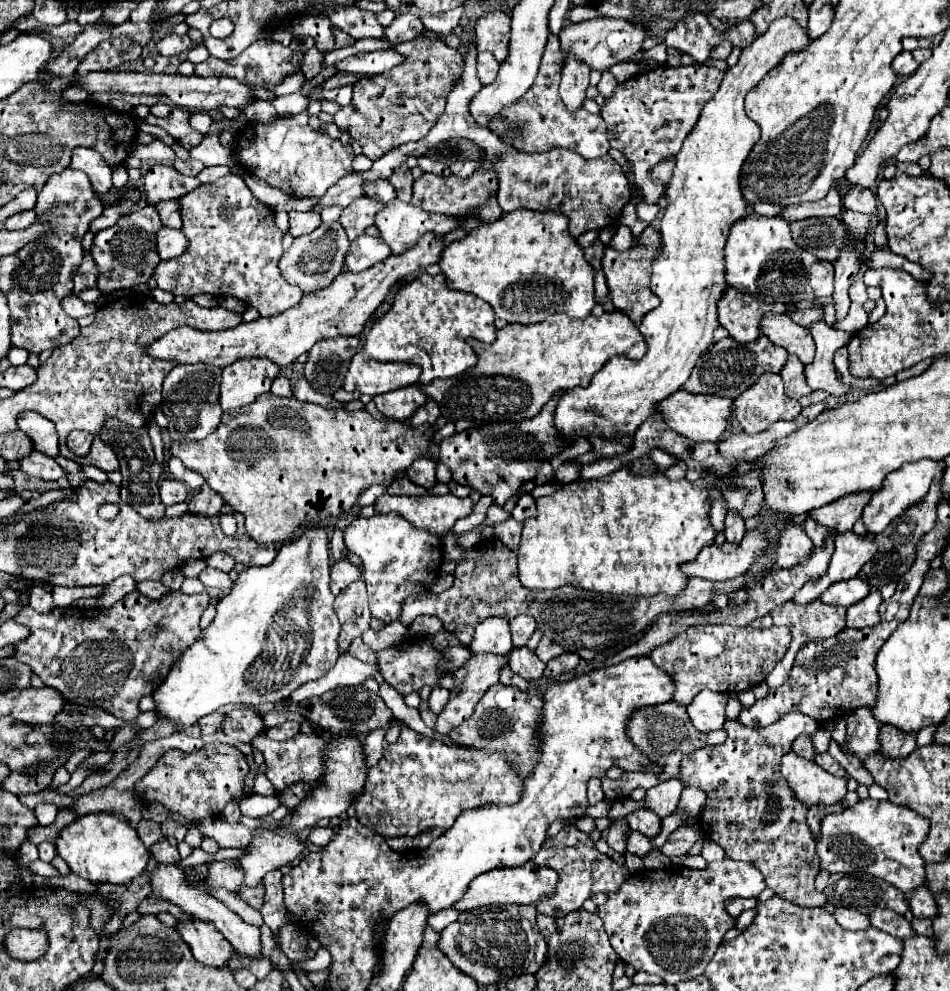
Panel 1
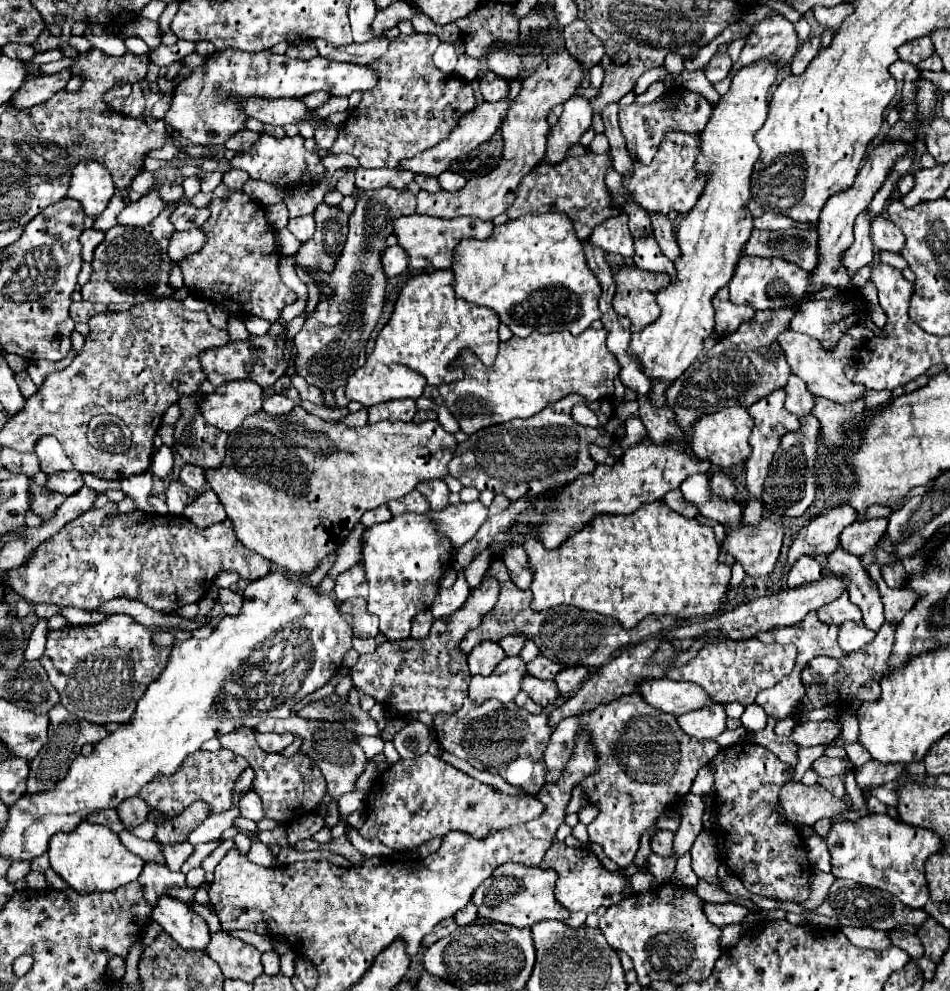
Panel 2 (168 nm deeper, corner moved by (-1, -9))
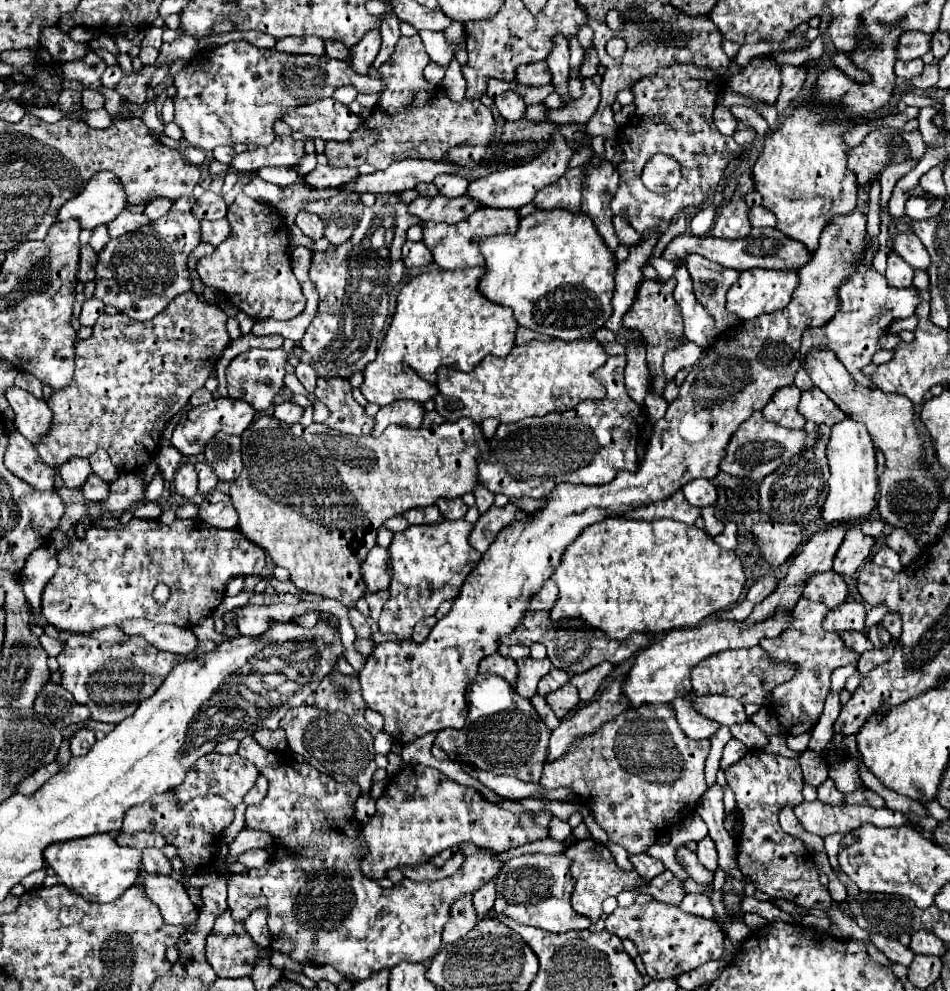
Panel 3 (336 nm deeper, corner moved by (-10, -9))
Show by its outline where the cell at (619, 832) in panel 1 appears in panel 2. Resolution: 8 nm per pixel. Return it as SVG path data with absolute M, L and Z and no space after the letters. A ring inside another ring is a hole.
M641 694L621 696L607 706L559 722L547 744L543 762L547 766L547 782L557 782L570 759L576 735L579 732L589 734L591 744L595 744L597 750L597 770L579 784L599 810L599 816L587 826L589 840L601 844L605 854L619 864L619 868L627 868L633 864L641 834L651 828L663 812L691 792L697 770L719 754L719 744L715 740L687 736L673 714L655 710ZM607 706L613 708L611 718L607 718ZM607 770L611 776L601 782L601 774Z

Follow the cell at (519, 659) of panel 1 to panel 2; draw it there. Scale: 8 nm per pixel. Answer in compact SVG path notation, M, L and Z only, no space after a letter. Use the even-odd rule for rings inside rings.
M525 676L521 682L521 690L525 690L533 698L533 702L537 702L543 708L559 698L559 690L553 680L539 680L533 676Z

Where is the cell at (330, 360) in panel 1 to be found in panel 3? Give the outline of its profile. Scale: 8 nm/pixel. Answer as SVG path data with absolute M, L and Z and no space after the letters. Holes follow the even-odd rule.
M388 194L388 200L376 198L374 206L364 208L364 218L356 226L352 238L344 242L344 246L328 246L324 252L312 256L308 276L320 294L320 304L316 318L300 340L300 346L312 356L312 368L320 378L350 378L354 372L364 370L364 366L376 358L378 336L388 320L388 292L392 292L394 286L402 280L404 262L400 250L406 242L406 230L414 224L420 224L420 218L408 214L408 202L404 202L398 194Z

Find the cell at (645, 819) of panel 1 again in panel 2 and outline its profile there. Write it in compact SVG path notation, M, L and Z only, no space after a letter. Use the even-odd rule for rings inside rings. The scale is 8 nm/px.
M659 830L651 840L651 850L659 856L671 856L673 854L673 832Z

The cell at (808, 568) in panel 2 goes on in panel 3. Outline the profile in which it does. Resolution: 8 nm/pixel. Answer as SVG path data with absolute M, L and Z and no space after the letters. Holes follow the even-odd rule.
M834 570L812 572L806 578L806 586L804 586L802 596L812 602L822 602L828 608L834 608L846 600L848 588L846 588L846 582Z

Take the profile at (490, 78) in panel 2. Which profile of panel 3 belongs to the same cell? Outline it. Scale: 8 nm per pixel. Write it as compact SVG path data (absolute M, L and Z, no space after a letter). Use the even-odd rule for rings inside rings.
M508 90L504 94L500 94L498 98L494 98L494 104L498 108L498 112L506 118L506 120L520 120L524 118L524 100L520 94L516 94L514 90Z

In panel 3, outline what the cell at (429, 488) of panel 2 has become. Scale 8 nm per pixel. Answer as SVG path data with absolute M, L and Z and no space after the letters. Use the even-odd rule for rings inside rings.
M442 498L436 506L440 508L442 516L448 518L448 520L458 520L458 518L462 518L462 516L466 514L466 510L468 510L468 506L464 504L462 498L454 498L454 500L444 500L444 498Z

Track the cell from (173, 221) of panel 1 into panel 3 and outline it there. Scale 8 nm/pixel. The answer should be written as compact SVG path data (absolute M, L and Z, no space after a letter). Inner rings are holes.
M212 190L204 192L194 208L192 208L192 216L196 216L198 220L220 220L226 216L226 202L222 198L222 194L214 194Z

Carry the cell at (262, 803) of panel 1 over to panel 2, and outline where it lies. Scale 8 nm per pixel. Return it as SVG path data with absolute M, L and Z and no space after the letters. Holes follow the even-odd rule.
M247 790L247 792L241 796L239 810L241 810L241 816L243 816L243 818L249 818L249 820L253 820L253 822L259 822L259 820L263 818L263 806L261 806L259 796L255 794L255 790Z

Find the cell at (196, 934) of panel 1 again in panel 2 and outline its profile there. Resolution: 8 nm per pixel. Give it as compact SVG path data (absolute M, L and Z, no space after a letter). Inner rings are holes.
M159 898L153 908L153 920L185 950L205 950L211 940L205 920L193 910L187 910L177 898Z

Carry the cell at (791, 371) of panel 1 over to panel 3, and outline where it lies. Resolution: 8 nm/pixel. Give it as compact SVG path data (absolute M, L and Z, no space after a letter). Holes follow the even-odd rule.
M816 388L802 392L798 412L806 420L812 420L814 424L826 424L826 426L832 426L846 418L846 414L830 398L824 398L824 394L820 394L820 390Z

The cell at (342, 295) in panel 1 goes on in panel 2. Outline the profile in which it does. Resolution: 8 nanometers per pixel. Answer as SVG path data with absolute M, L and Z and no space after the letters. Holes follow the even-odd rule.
M267 334L253 336L251 340L245 340L245 342L227 342L221 348L207 350L201 354L201 366L203 366L203 372L207 374L207 380L213 386L221 386L221 384L235 382L235 380L253 380L263 390L273 386L275 380L281 378L287 370L287 362L285 362L283 352L275 346L275 338L267 336Z

